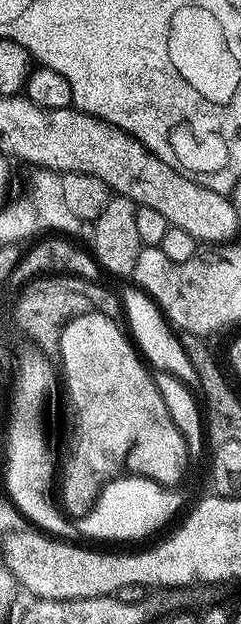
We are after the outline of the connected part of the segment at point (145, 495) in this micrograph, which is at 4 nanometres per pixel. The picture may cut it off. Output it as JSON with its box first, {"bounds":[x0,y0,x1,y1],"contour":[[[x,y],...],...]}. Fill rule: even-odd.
{"bounds":[78,476,179,540],"contour":[[[143,476],[115,477],[99,491],[89,514],[78,517],[80,537],[91,540],[143,540],[151,536],[179,508],[174,487],[158,484]]]}

